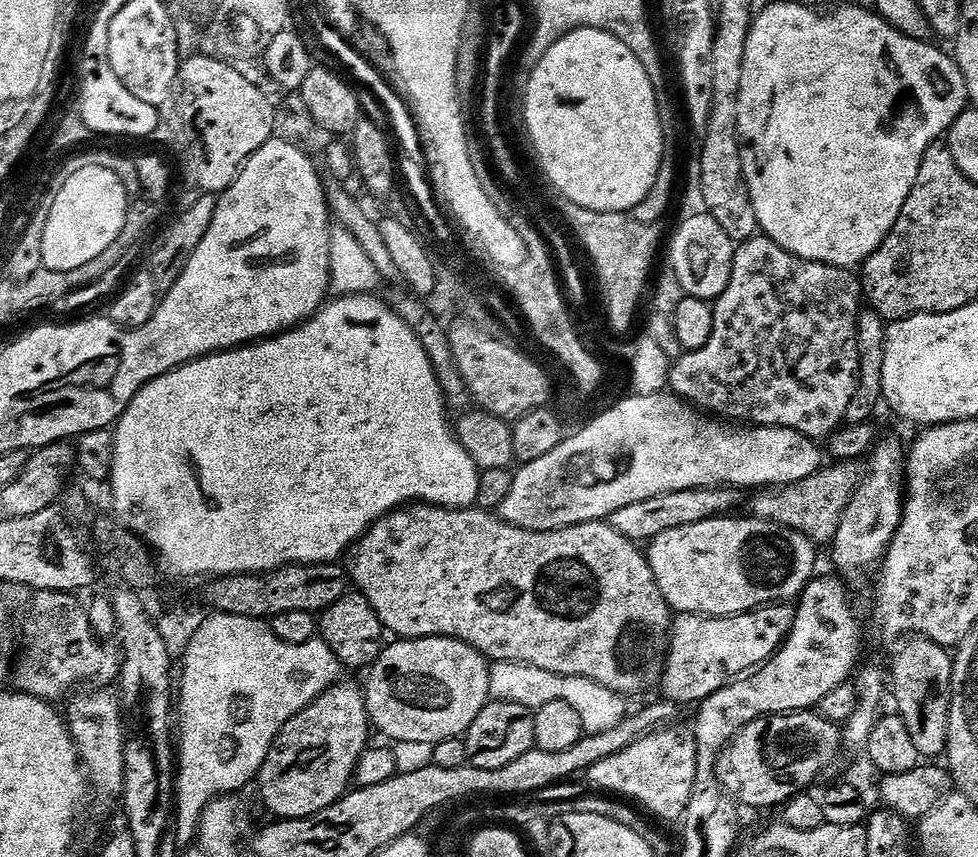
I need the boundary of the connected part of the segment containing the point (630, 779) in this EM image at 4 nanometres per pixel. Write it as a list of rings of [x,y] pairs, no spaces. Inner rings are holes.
[[[665,726],[649,732],[638,742],[626,746],[602,762],[594,762],[586,773],[586,779],[601,793],[613,792],[613,797],[641,804],[648,812],[653,812],[660,820],[679,821],[686,806],[696,791],[696,738],[691,731],[683,732],[680,726]]]

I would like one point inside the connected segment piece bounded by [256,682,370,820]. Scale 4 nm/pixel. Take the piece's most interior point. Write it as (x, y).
(339, 715)

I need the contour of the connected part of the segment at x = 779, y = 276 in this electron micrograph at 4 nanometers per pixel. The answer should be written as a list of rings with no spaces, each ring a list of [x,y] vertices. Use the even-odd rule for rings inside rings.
[[[757,234],[751,240],[745,240],[737,247],[732,263],[730,282],[726,290],[711,305],[712,333],[706,346],[693,352],[685,351],[679,360],[671,365],[666,376],[667,387],[685,402],[691,402],[697,409],[723,418],[728,422],[743,422],[748,426],[761,428],[785,428],[794,430],[806,438],[817,442],[827,441],[828,437],[845,423],[844,415],[850,406],[850,398],[854,398],[856,381],[860,375],[860,359],[858,358],[858,342],[856,327],[862,311],[862,284],[857,273],[851,268],[839,268],[822,262],[814,262],[806,258],[798,258],[790,254],[782,246],[778,246],[769,236]]]

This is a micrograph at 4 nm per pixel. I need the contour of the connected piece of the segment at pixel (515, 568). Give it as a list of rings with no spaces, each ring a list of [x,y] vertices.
[[[417,502],[388,513],[377,524],[372,525],[367,533],[352,545],[350,551],[343,557],[342,564],[355,591],[369,600],[383,627],[389,633],[392,631],[393,637],[417,640],[431,636],[445,636],[451,640],[461,640],[471,648],[477,648],[489,661],[528,664],[530,667],[537,667],[538,670],[549,671],[552,675],[589,679],[590,682],[614,691],[619,696],[631,698],[631,696],[640,696],[643,692],[648,692],[651,688],[655,689],[659,685],[660,677],[664,675],[664,658],[668,655],[668,634],[674,616],[662,590],[658,590],[656,579],[648,565],[647,555],[636,548],[639,547],[633,541],[612,529],[607,522],[599,520],[549,532],[531,532],[515,528],[491,511],[481,511],[476,506],[436,508],[432,504]]]

